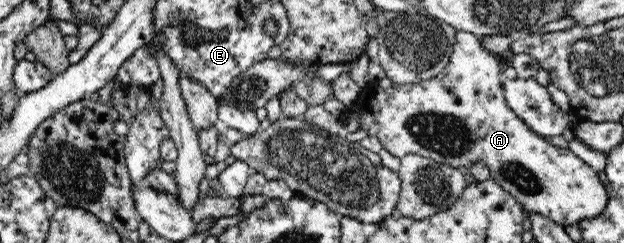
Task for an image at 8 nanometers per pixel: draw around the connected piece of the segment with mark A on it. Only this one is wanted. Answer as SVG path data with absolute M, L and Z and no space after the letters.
M458 31L456 34L456 40L451 52L450 60L448 64L442 68L442 71L432 78L420 80L420 82L410 82L398 84L393 82L393 79L387 76L378 79L370 80L366 85L361 87L358 98L352 105L348 105L343 112L343 116L349 115L353 112L357 113L357 129L367 131L367 135L370 137L378 138L382 148L386 149L392 156L401 159L406 155L420 155L424 158L432 159L440 164L445 164L455 169L464 166L464 168L470 168L474 163L484 163L488 169L490 169L491 180L494 180L496 184L502 187L506 192L509 192L514 198L523 206L524 210L531 214L538 213L546 218L552 219L558 224L578 224L580 220L584 218L594 218L598 212L602 212L602 208L606 208L606 186L598 178L597 170L594 170L588 163L580 159L578 155L574 154L569 148L558 148L554 146L546 137L538 136L538 133L534 132L516 112L510 108L510 105L506 102L503 95L503 75L504 67L503 61L496 54L486 51L474 34L468 32Z

